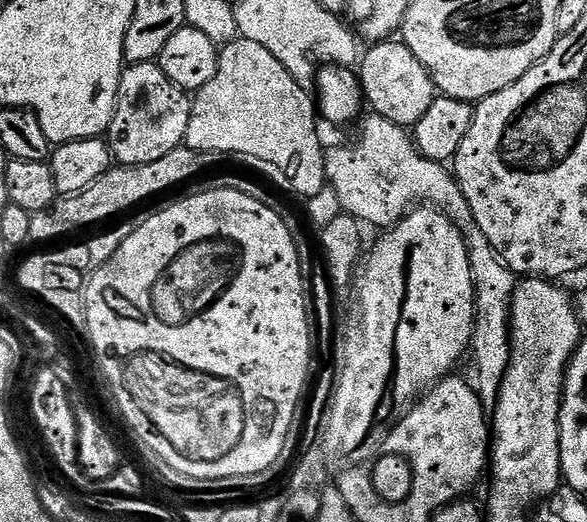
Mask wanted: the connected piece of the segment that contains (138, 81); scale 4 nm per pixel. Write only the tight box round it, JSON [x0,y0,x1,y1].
[105,63,192,165]

